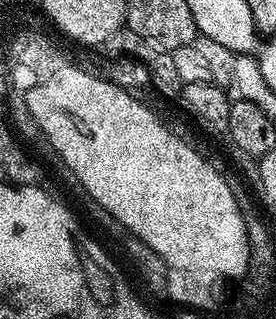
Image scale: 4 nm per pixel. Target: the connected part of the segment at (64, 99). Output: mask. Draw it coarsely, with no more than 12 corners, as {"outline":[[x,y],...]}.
{"outline":[[119,83],[22,104],[101,208],[172,264],[240,272],[225,173]]}

